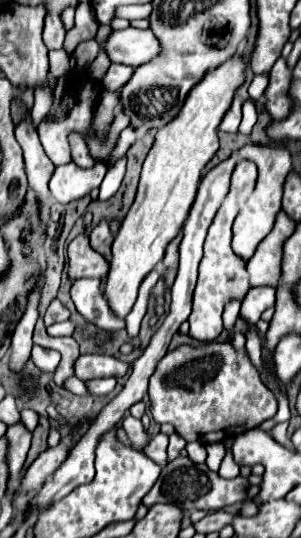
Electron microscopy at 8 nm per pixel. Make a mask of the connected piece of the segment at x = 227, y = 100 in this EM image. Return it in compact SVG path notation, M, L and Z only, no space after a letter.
M231 58L219 68L207 72L207 76L187 96L177 118L157 132L157 140L143 162L137 198L113 240L113 262L105 296L117 318L125 318L131 312L139 284L163 260L167 244L181 232L195 200L201 172L219 148L217 128L225 110L229 110L237 88L243 84L245 68L245 60Z

